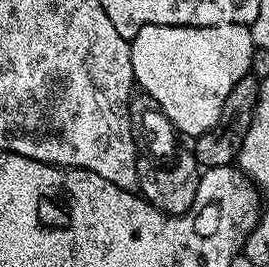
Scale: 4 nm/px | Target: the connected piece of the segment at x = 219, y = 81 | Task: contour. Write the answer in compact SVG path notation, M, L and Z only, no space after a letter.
M144 25L138 35L130 38L132 46L132 76L153 97L155 108L170 119L177 134L184 133L195 139L220 124L224 113L226 95L234 91L238 79L249 76L252 68L252 31L247 25L215 25L214 27L190 27L189 25Z

